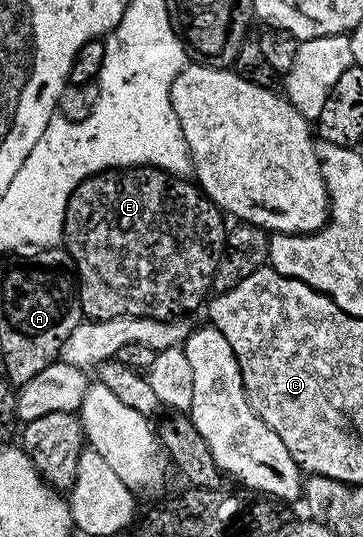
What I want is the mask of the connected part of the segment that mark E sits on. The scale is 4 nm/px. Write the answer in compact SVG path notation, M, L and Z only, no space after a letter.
M133 166L130 169L120 170L116 175L119 176L116 177L115 183L95 183L99 181L79 183L75 186L74 193L69 197L69 205L65 209L62 246L69 252L75 263L75 274L79 281L79 300L84 316L88 320L119 317L170 320L176 317L190 316L192 314L190 311L197 310L199 306L200 310L204 306L211 291L211 278L215 272L215 261L223 254L223 246L227 240L228 228L223 227L224 216L194 182L161 171L158 167Z

